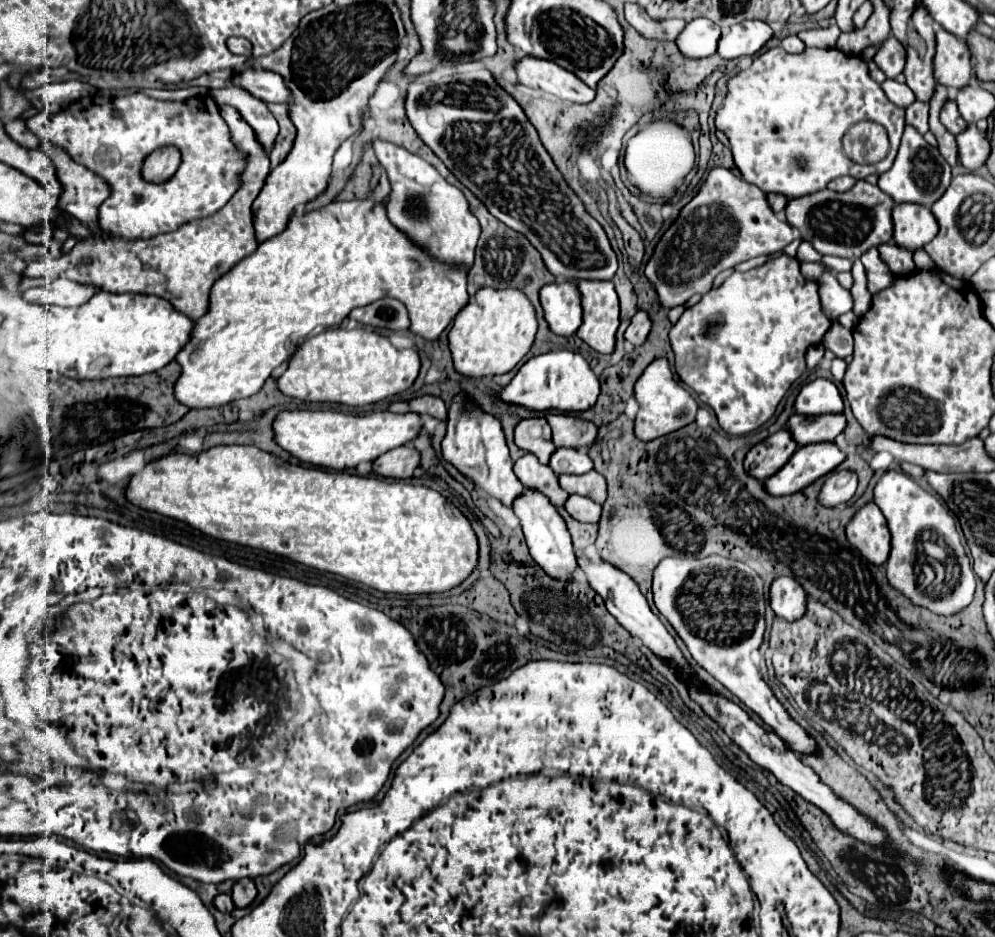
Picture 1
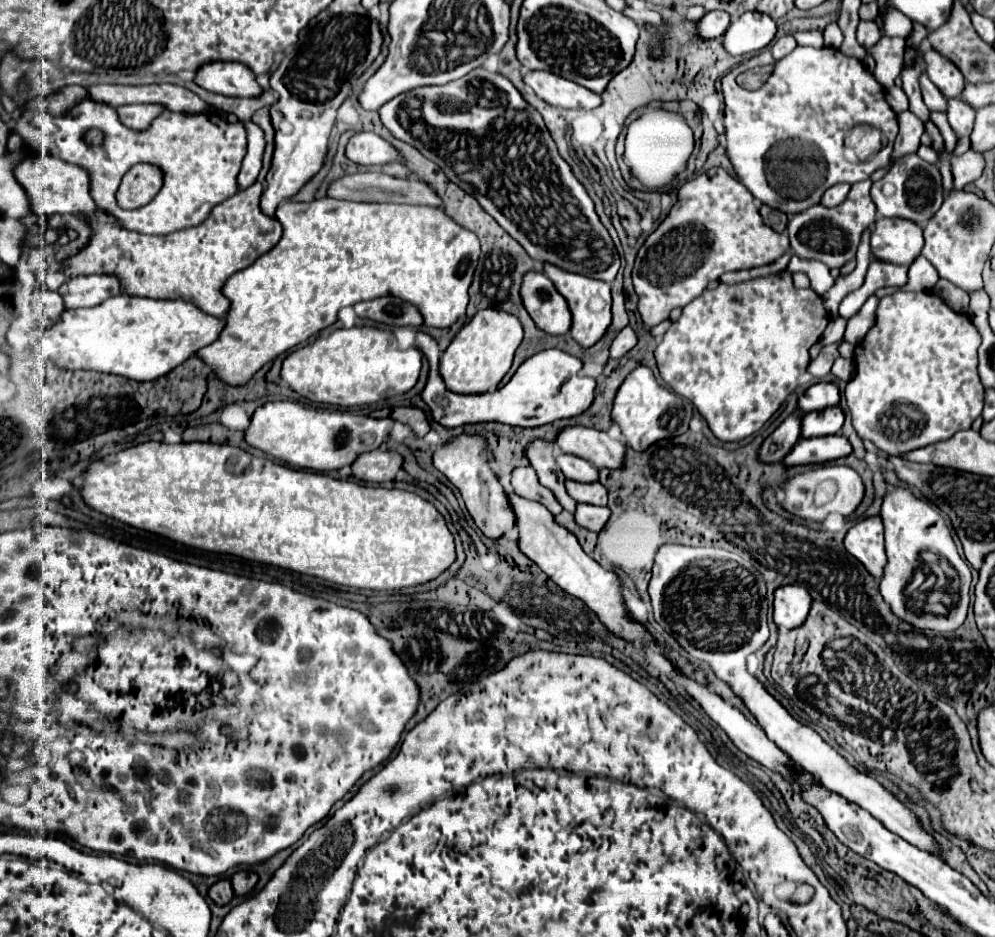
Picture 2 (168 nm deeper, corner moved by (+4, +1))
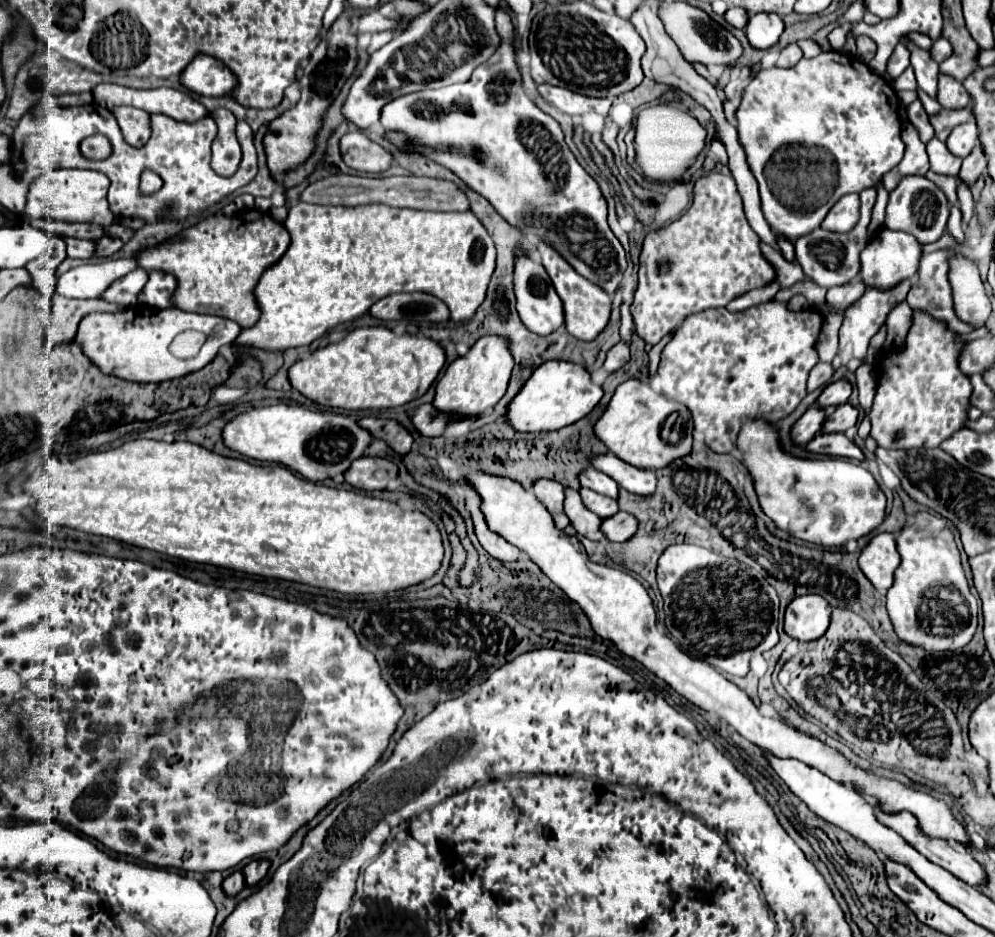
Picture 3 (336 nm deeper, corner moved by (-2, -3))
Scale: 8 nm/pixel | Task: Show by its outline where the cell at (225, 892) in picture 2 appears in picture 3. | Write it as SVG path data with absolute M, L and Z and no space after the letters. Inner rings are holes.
M234 871L222 883L222 889L224 889L224 893L228 897L236 897L242 891L242 887L244 887L244 875L242 875L242 871Z

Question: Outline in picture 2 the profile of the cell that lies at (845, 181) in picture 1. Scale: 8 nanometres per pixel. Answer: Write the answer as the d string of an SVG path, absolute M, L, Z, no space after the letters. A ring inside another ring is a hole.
M840 183L840 185L830 187L824 193L824 197L822 197L822 205L824 207L838 207L838 203L844 203L848 191L850 191L850 185L848 183Z

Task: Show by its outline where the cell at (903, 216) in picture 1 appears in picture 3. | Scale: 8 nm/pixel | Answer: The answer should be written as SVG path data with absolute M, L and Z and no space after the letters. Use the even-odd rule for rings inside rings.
M882 227L860 255L862 279L868 287L890 289L902 279L910 279L918 273L920 257L922 257L922 245L918 243L918 239L914 239L914 235L908 235L906 231L892 231L888 227Z

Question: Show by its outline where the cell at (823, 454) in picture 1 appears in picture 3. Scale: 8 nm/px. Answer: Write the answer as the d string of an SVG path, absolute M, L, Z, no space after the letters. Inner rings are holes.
M818 433L806 445L806 451L820 453L820 455L830 455L830 457L848 457L848 459L858 459L858 461L864 459L858 445L854 441L850 441L844 433L834 433L834 435Z

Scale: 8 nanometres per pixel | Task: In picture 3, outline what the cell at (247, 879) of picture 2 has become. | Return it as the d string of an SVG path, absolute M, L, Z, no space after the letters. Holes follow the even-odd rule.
M250 861L250 863L242 869L244 879L246 879L246 885L248 885L248 887L254 887L256 883L260 883L260 881L266 877L268 867L270 867L268 861Z

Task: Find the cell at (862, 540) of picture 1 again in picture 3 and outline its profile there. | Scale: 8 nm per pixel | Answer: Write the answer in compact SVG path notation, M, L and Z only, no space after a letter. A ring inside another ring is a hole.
M878 533L874 535L864 549L860 551L858 565L862 573L870 579L870 583L880 591L886 593L892 583L894 569L900 563L900 555L896 551L894 533Z

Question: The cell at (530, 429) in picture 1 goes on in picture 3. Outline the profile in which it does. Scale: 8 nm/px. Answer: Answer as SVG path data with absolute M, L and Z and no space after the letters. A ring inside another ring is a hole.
M564 487L564 511L580 535L592 541L606 541L600 531L600 517L582 505L578 491L572 487Z

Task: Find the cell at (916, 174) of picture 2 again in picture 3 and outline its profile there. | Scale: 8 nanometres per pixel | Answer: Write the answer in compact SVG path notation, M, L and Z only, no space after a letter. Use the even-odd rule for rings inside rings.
M906 175L902 177L902 183L898 183L894 191L890 191L886 207L886 227L896 231L906 231L914 235L922 245L934 243L936 239L940 239L942 231L946 229L948 209L950 209L948 199L934 181L930 181L924 175Z

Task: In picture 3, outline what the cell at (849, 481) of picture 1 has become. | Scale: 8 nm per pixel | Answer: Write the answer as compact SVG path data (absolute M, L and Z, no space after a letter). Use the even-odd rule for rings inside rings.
M766 421L744 425L736 447L742 451L742 461L754 477L764 513L794 537L824 547L840 547L850 537L868 535L884 521L886 497L859 462L830 455L814 459L792 457L780 449L778 431Z

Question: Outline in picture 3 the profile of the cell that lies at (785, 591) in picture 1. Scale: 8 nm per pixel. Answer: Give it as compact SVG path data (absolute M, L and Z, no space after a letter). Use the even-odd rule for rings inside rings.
M800 595L786 607L784 631L798 641L812 641L824 635L830 623L828 601L820 595Z

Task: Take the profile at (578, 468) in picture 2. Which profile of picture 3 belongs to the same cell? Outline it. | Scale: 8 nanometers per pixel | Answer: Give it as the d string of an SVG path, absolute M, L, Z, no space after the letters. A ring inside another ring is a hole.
M586 467L578 475L578 481L580 481L580 487L588 487L588 489L592 489L596 493L606 495L606 497L614 497L616 499L616 495L618 495L618 483L612 477L596 471L594 467Z

